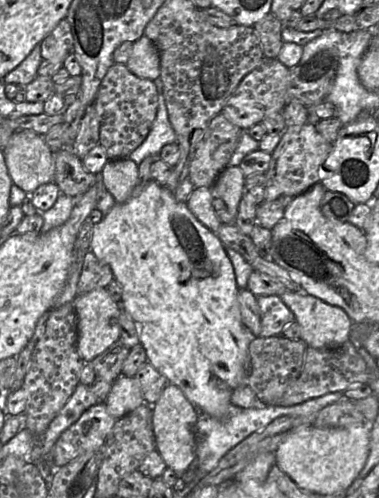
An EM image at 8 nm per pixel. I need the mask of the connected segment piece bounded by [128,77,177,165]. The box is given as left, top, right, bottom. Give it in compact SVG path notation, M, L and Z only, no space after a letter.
M158 77L152 81L158 94L158 107L155 120L145 140L128 156L137 165L146 157L158 157L164 145L177 142L177 136L168 119L162 80Z

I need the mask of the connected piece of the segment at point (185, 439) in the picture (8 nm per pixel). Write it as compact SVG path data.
M167 384L152 406L152 428L156 450L168 468L175 473L185 473L195 464L195 424L198 410L175 385Z

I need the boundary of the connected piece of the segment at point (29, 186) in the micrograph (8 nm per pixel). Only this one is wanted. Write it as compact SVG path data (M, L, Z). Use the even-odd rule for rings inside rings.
M17 130L3 149L14 185L31 194L42 184L53 182L53 151L43 136L31 130Z

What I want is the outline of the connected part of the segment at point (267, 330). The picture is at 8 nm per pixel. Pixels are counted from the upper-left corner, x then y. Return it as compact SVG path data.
M278 295L257 296L257 303L261 312L261 329L255 337L281 335L284 327L295 320L293 312Z

